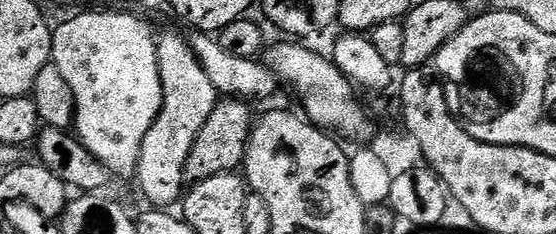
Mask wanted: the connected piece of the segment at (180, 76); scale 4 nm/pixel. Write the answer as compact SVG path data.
M160 34L157 43L157 62L159 63L159 75L163 87L163 103L151 131L147 131L147 139L143 139L143 147L137 160L135 182L137 181L138 187L141 188L142 195L153 204L150 206L173 207L169 205L175 204L176 201L178 204L186 192L185 164L191 155L191 147L195 143L199 131L203 131L211 111L219 103L219 94L211 83L211 79L207 79L207 71L203 71L192 44L186 38L184 41L179 34Z

